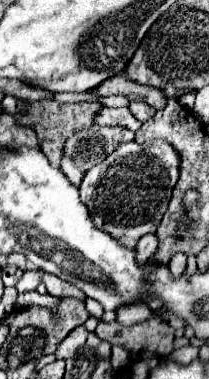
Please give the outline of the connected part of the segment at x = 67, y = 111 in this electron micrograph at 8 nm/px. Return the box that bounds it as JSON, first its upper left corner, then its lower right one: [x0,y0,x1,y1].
[16,100,100,168]

